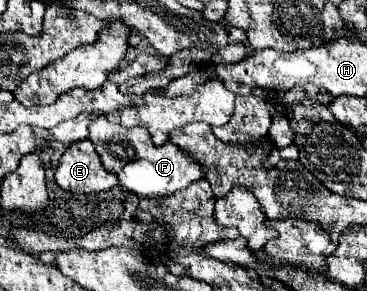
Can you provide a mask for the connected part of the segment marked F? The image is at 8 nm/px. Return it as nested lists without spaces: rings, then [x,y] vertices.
[[[95,116],[89,122],[89,140],[93,142],[97,154],[101,156],[103,166],[111,172],[117,172],[119,186],[125,192],[135,194],[139,198],[169,196],[177,190],[187,188],[191,182],[203,178],[203,170],[199,162],[183,154],[171,142],[165,142],[163,146],[155,146],[149,138],[149,132],[141,126],[127,130],[119,122],[113,122],[105,116]]]

